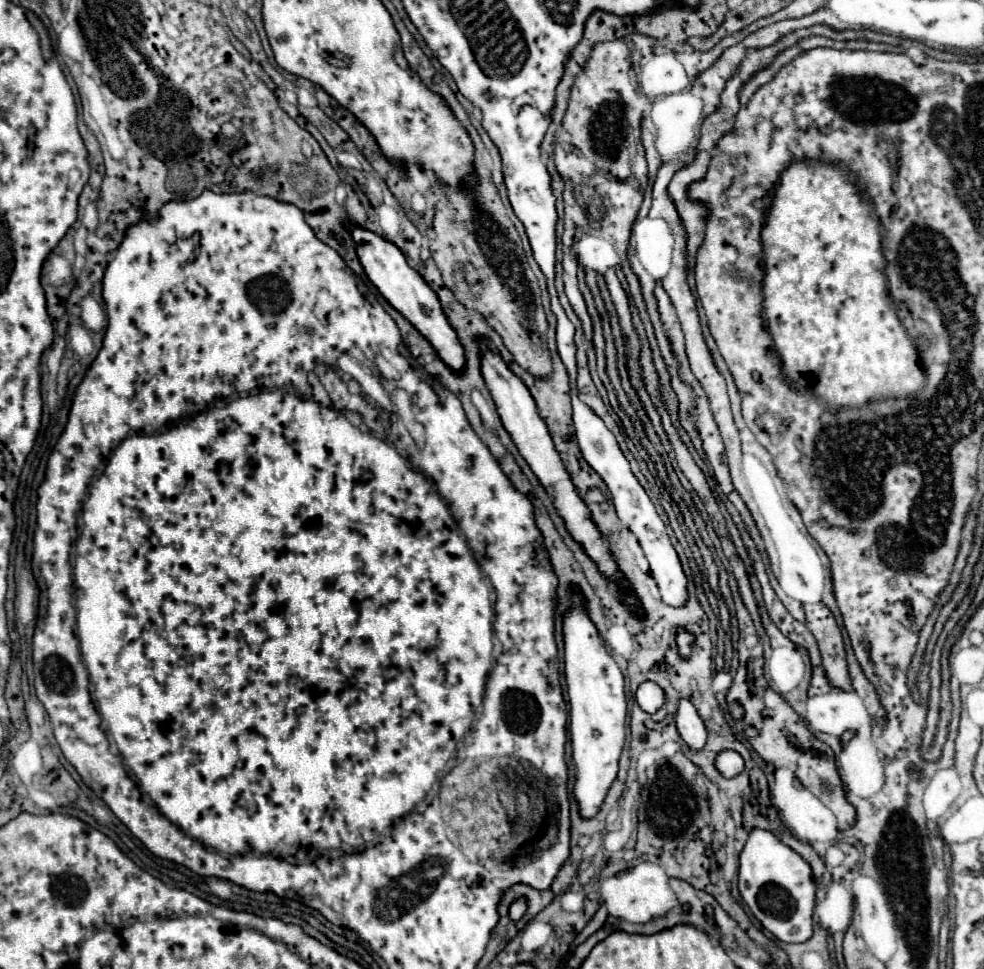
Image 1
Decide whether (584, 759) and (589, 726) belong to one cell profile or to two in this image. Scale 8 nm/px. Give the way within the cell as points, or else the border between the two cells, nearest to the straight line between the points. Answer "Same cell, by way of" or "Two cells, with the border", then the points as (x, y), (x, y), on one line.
Same cell, by way of (585, 742)

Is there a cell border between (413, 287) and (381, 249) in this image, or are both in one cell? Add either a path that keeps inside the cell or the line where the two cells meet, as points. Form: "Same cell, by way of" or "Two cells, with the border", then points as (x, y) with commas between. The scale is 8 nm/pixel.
Same cell, by way of (407, 286)

